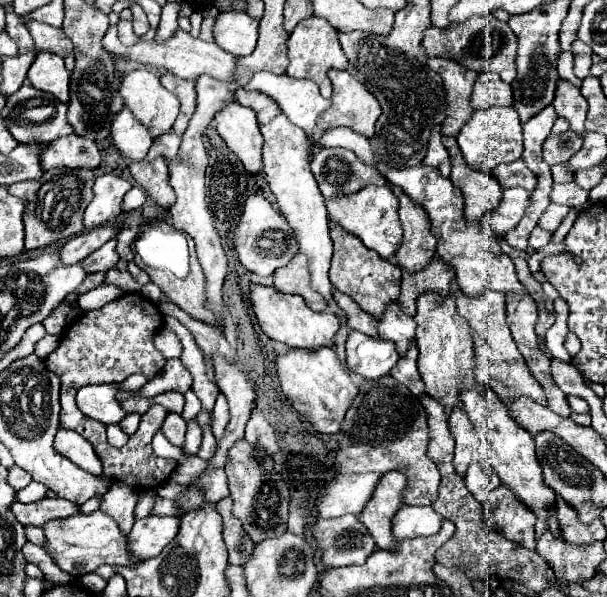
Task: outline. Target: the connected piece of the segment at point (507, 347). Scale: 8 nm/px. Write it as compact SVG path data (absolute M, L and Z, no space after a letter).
M451 284L451 294L457 300L457 312L469 320L469 326L473 332L475 358L477 358L477 368L475 368L477 382L491 386L505 406L509 406L511 400L515 400L517 396L529 396L533 402L547 406L547 396L541 384L533 380L533 374L529 372L529 368L525 368L525 360L521 360L519 348L513 344L513 338L505 320L505 296L495 290L487 290L481 298L469 298L461 292L457 284Z

